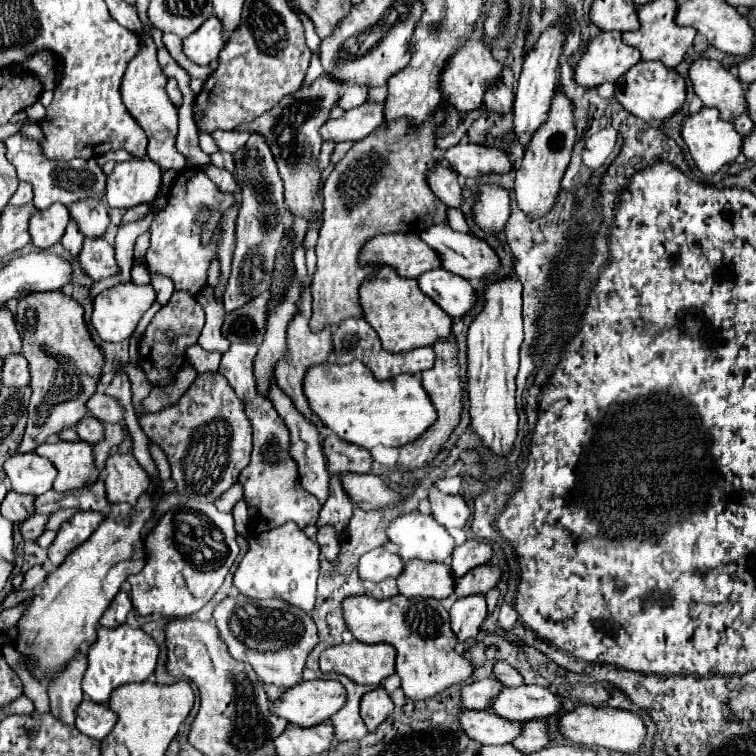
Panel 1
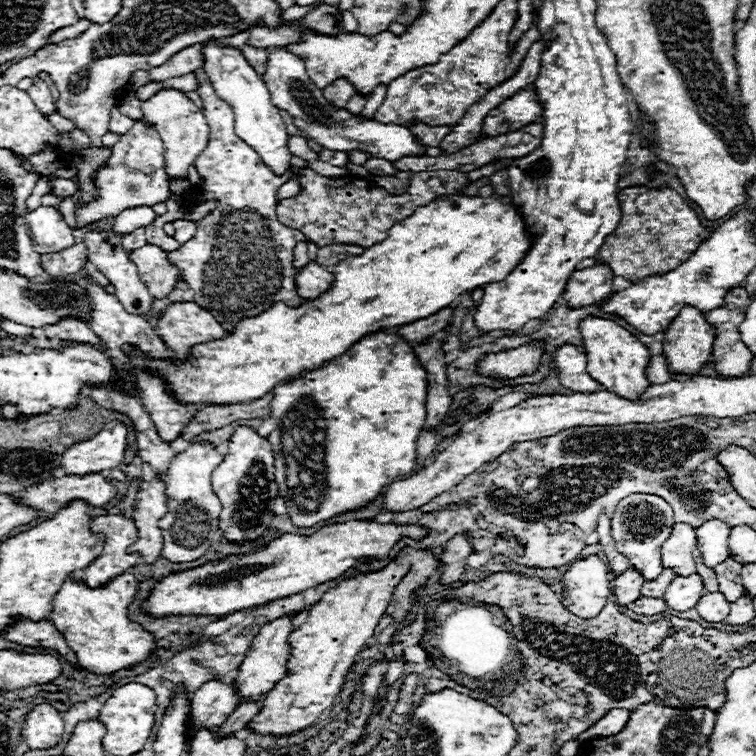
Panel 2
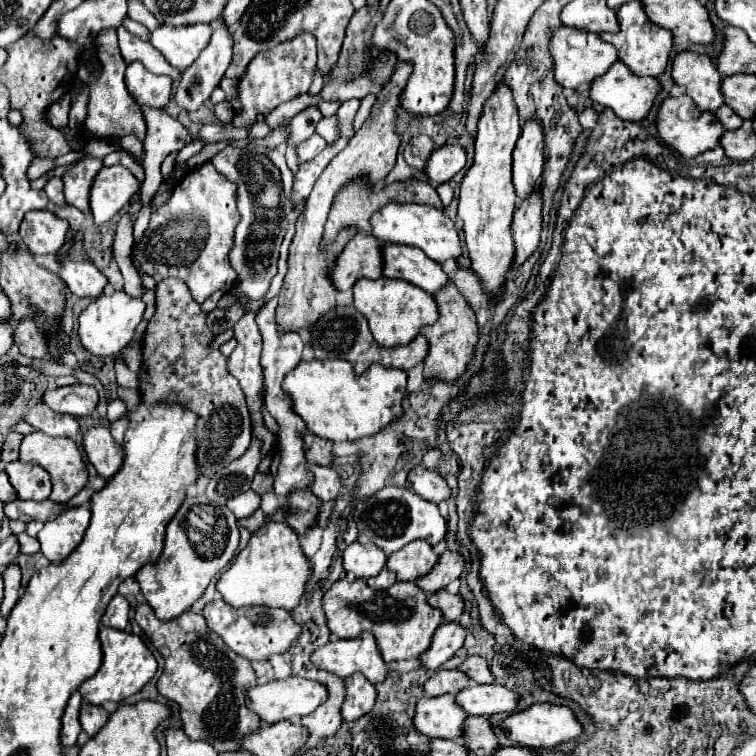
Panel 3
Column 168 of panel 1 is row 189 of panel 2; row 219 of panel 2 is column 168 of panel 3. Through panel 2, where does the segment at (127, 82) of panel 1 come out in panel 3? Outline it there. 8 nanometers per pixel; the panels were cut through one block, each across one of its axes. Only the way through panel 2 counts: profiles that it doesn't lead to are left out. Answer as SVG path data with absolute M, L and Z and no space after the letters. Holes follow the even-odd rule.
M140 62L128 64L124 82L138 106L164 110L172 98L172 80L168 76L148 72Z

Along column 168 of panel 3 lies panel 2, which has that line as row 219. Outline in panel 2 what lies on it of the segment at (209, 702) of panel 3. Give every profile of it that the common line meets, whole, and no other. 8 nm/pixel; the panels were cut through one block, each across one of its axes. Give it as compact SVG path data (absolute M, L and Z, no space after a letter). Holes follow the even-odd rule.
M630 186L618 192L618 200L622 218L618 228L606 236L606 242L596 254L596 262L608 264L616 276L626 280L640 282L680 266L710 236L710 230L700 224L696 212L672 188Z

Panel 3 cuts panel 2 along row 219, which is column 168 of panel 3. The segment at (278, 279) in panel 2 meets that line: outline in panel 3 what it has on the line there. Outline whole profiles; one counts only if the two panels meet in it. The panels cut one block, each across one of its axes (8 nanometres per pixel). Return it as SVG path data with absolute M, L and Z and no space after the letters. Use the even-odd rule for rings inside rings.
M212 162L184 172L176 182L170 202L152 214L148 232L136 250L136 264L156 282L164 278L182 278L194 300L204 302L216 290L230 292L236 272L228 262L232 234L240 214L236 210L236 184L216 172Z

